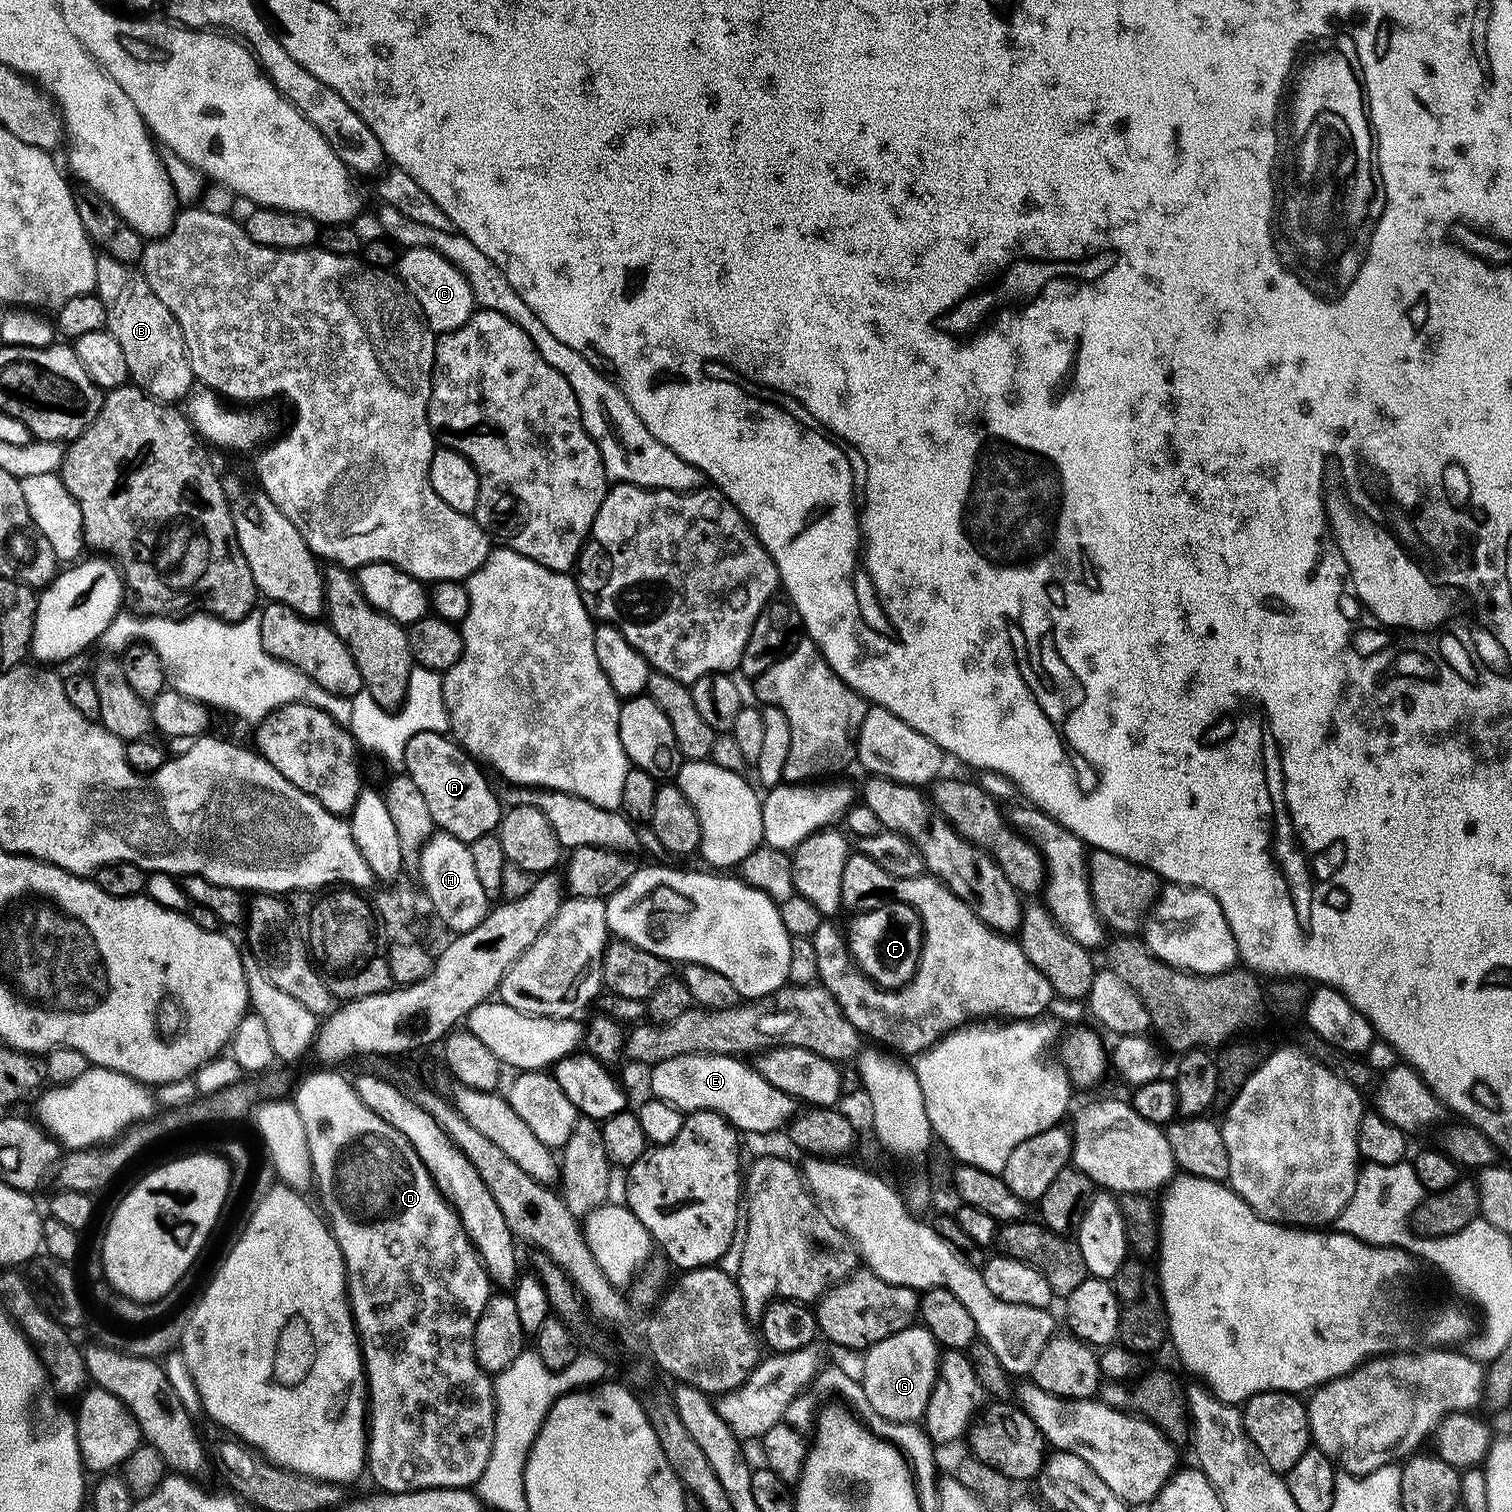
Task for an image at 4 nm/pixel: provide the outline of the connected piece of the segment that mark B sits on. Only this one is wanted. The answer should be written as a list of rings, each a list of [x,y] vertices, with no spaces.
[[[97,255],[94,292],[102,298],[102,306],[106,306],[106,330],[122,346],[131,383],[158,400],[183,401],[194,387],[194,377],[180,323],[170,314],[162,298],[150,290],[143,271],[109,256]]]

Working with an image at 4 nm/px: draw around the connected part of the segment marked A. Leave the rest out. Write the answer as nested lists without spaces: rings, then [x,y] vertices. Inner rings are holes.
[[[419,732],[414,734],[414,738],[410,738],[410,742],[406,742],[402,768],[414,782],[414,786],[418,786],[422,798],[426,798],[426,807],[430,810],[433,825],[466,845],[483,836],[493,835],[499,829],[502,815],[501,797],[488,785],[488,780],[479,767],[481,768],[481,765],[469,756],[455,739],[449,738],[445,733]]]

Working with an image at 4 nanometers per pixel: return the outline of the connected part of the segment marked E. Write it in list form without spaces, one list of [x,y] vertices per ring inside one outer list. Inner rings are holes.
[[[682,1054],[678,1057],[666,1058],[662,1062],[651,1065],[648,1084],[652,1087],[651,1095],[679,1108],[681,1112],[701,1112],[710,1110],[722,1114],[728,1123],[741,1133],[772,1132],[775,1128],[783,1129],[798,1111],[797,1101],[790,1094],[770,1086],[762,1074],[758,1074],[751,1063],[738,1056],[711,1056],[710,1054]]]

